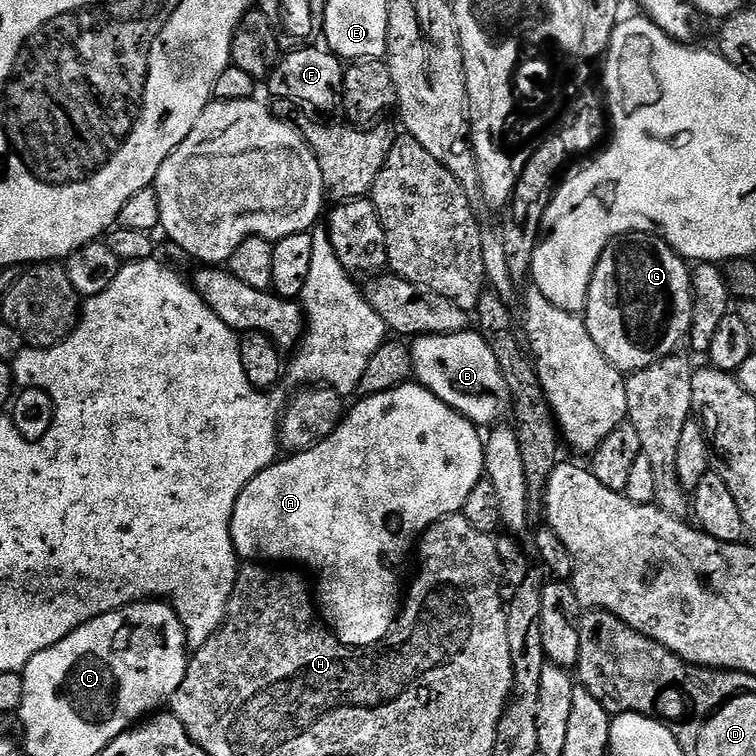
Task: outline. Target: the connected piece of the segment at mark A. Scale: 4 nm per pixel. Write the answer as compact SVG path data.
M409 382L394 390L386 390L382 394L357 399L356 402L353 408L351 405L345 411L344 419L326 439L319 440L315 446L307 448L304 452L277 459L276 463L263 468L244 487L242 494L238 494L238 502L234 506L232 515L232 545L237 557L244 562L287 562L301 569L309 568L316 575L314 592L318 597L318 611L324 623L327 624L328 631L333 632L348 648L370 648L388 637L400 614L402 607L400 567L407 562L411 552L413 555L420 537L431 524L447 516L463 513L466 497L470 494L470 490L474 490L474 486L478 486L478 482L484 476L484 440L481 429L467 416L455 412L446 402L439 400L430 389L424 388L419 382Z

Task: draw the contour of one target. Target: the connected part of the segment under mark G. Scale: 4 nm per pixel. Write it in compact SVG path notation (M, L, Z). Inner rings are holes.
M628 232L625 236L616 237L615 240L611 240L608 243L606 250L602 250L602 254L598 258L596 269L590 282L590 290L588 291L588 305L584 307L582 315L585 326L590 330L590 338L594 338L594 343L597 344L598 350L602 350L602 354L606 354L609 362L620 369L621 372L631 374L650 366L654 362L658 362L664 355L673 351L672 343L675 340L683 341L687 337L688 329L692 327L692 274L689 261L677 254L666 241L661 240L655 234Z

